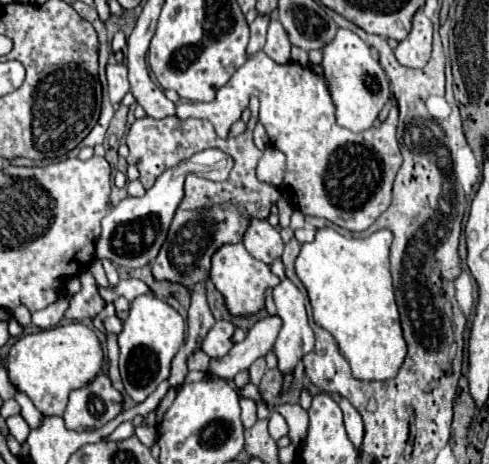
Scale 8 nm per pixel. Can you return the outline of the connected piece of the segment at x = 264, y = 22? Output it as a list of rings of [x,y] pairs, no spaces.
[[[258,16],[250,24],[250,42],[248,42],[248,58],[254,56],[258,50],[262,50],[266,40],[266,28],[268,28],[268,16]]]

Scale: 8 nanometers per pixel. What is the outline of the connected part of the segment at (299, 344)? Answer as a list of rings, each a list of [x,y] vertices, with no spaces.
[[[282,278],[272,296],[282,320],[282,328],[274,344],[278,370],[282,374],[292,374],[296,364],[314,348],[314,332],[308,324],[304,296],[288,278]]]

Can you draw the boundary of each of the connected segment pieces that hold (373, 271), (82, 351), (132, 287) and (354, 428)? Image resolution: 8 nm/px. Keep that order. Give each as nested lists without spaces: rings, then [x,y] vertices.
[[[332,224],[326,228],[318,228],[314,240],[302,244],[296,258],[296,276],[308,292],[314,322],[334,336],[340,352],[352,368],[352,376],[358,380],[388,380],[396,376],[406,356],[406,342],[402,338],[398,306],[390,278],[390,244],[392,232],[388,228],[370,234],[366,234],[364,230],[363,235]]]
[[[70,322],[66,326],[22,336],[10,348],[8,378],[14,388],[24,392],[42,414],[48,412],[48,416],[62,416],[70,390],[82,388],[96,378],[102,368],[102,360],[104,352],[98,336],[82,322]]]
[[[126,278],[126,280],[120,280],[120,284],[114,288],[114,292],[116,292],[118,296],[128,298],[128,300],[132,302],[136,296],[140,296],[140,294],[148,294],[148,292],[150,292],[150,288],[148,288],[142,280]]]
[[[346,398],[340,400],[340,408],[342,408],[342,412],[344,412],[346,432],[348,432],[350,440],[352,440],[352,444],[354,444],[356,448],[360,448],[360,440],[362,440],[362,436],[364,436],[364,424],[362,424],[362,418],[360,418],[360,414],[356,412],[356,408],[354,408]]]

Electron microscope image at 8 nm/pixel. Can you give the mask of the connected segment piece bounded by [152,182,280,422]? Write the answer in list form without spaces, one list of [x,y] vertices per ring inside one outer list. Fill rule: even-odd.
[[[260,182],[260,196],[256,196],[256,200],[252,200],[252,204],[222,204],[222,206],[212,206],[212,208],[178,208],[176,210],[174,220],[168,230],[168,238],[162,244],[158,256],[152,264],[152,276],[154,276],[154,280],[160,280],[160,282],[174,282],[174,284],[186,286],[190,292],[190,314],[188,314],[186,342],[172,360],[172,374],[168,378],[172,388],[156,408],[158,422],[162,420],[164,412],[168,410],[168,404],[172,404],[172,400],[176,396],[176,388],[182,384],[182,380],[188,372],[186,358],[192,352],[200,350],[204,336],[208,334],[208,330],[214,324],[214,316],[210,312],[210,306],[206,300],[206,288],[204,288],[204,282],[208,280],[208,274],[210,274],[210,260],[212,260],[214,252],[220,250],[224,244],[242,242],[252,216],[256,216],[258,220],[266,220],[270,216],[272,204],[276,204],[278,198],[280,198],[280,190],[276,186]]]

